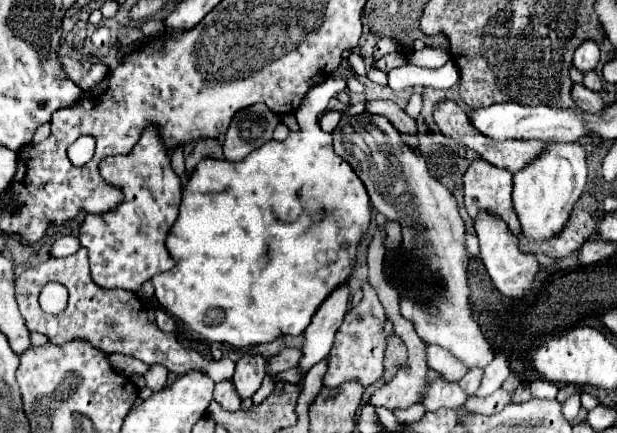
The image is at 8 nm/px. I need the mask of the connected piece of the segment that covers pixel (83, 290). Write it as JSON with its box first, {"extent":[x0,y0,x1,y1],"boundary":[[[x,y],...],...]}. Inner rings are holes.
{"extent":[16,248,234,382],"boundary":[[[80,248],[76,254],[68,256],[68,258],[50,258],[34,268],[24,270],[18,278],[16,278],[16,302],[20,306],[20,314],[26,320],[26,326],[30,332],[40,332],[44,334],[52,344],[66,344],[68,340],[88,340],[94,348],[100,348],[104,354],[124,354],[124,356],[132,356],[138,358],[146,364],[162,364],[168,368],[168,372],[174,374],[184,374],[190,372],[194,368],[206,368],[206,372],[210,374],[212,370],[218,370],[218,378],[216,382],[222,380],[230,380],[234,374],[234,362],[230,358],[222,358],[222,360],[206,360],[200,354],[196,354],[196,350],[192,348],[184,348],[178,340],[176,334],[164,334],[154,322],[148,320],[146,316],[146,308],[140,302],[140,298],[134,292],[126,292],[126,290],[102,290],[98,288],[92,278],[90,278],[90,266],[88,266],[88,252],[86,248]],[[48,282],[60,282],[68,288],[68,306],[64,312],[60,314],[46,314],[42,312],[40,304],[38,304],[38,294],[40,290],[48,284]]]}

